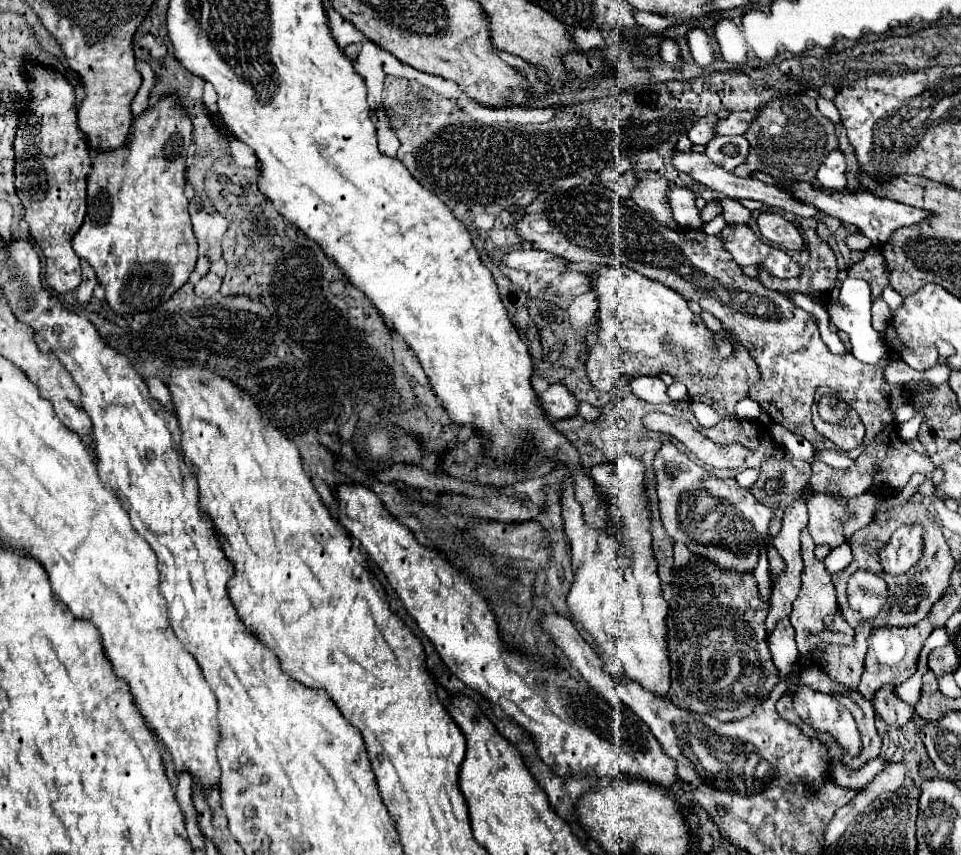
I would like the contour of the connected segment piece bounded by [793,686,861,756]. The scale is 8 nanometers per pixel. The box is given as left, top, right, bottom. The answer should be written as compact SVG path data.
M801 686L793 698L795 712L803 722L813 726L819 732L829 732L847 748L851 756L857 756L861 750L861 738L855 726L851 712L841 706L833 696Z

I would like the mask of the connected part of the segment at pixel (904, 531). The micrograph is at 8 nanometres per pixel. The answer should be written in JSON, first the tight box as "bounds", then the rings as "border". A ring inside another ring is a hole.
{"bounds":[881,524,923,574],"border":[[[919,524],[901,526],[893,532],[889,544],[881,552],[881,564],[887,574],[905,574],[917,564],[923,548],[923,528]]]}

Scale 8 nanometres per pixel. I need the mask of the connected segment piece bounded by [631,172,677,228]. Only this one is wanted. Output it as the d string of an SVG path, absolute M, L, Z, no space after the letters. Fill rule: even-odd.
M639 172L639 184L637 188L631 192L633 202L647 210L657 222L673 228L677 226L677 222L671 216L671 208L667 202L667 180L661 178L661 174L653 174L653 172Z

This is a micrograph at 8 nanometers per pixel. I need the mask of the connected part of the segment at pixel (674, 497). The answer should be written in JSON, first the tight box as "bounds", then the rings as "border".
{"bounds":[653,442,771,572],"border":[[[663,442],[653,466],[659,514],[667,536],[673,542],[683,542],[691,552],[701,554],[719,566],[729,566],[737,572],[753,570],[759,560],[759,548],[769,536],[771,510],[759,504],[749,490],[733,486],[731,480],[717,480],[689,458],[679,456],[673,442]]]}

